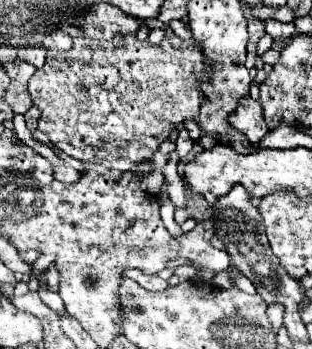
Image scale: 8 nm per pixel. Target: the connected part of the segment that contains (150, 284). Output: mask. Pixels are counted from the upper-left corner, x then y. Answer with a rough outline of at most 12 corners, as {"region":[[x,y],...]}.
{"region":[[137,269],[122,276],[135,280],[149,291],[164,291],[167,281]]}

